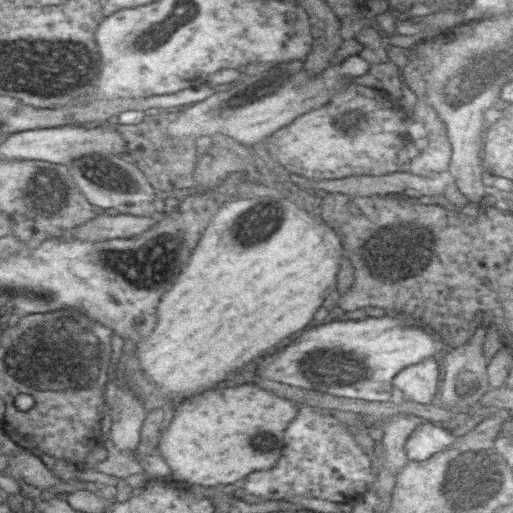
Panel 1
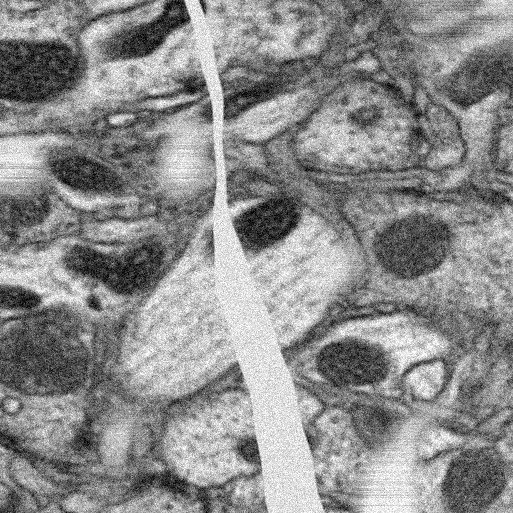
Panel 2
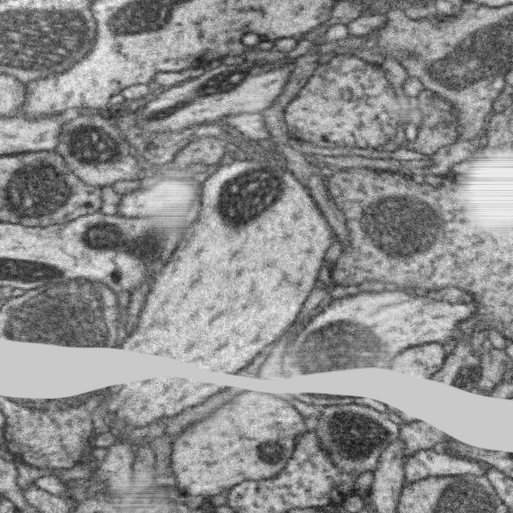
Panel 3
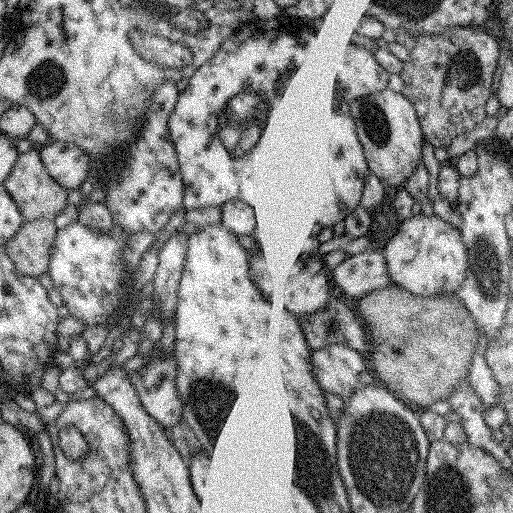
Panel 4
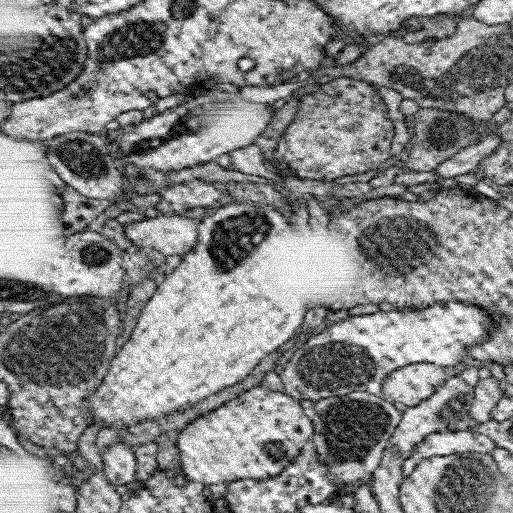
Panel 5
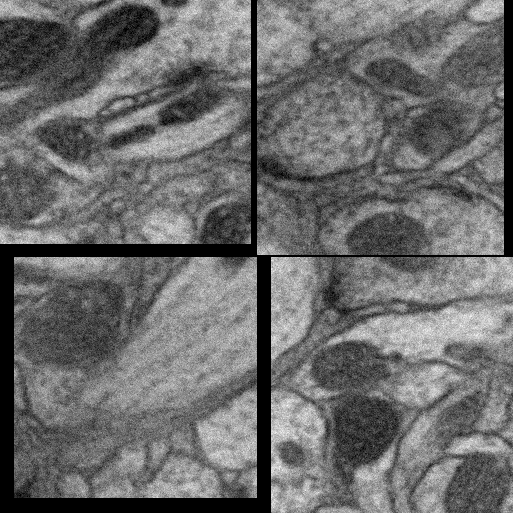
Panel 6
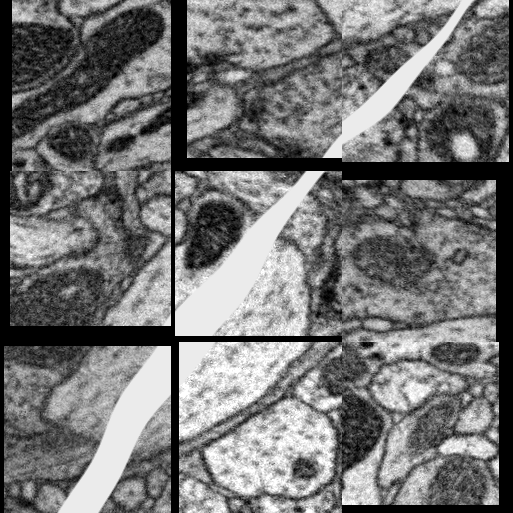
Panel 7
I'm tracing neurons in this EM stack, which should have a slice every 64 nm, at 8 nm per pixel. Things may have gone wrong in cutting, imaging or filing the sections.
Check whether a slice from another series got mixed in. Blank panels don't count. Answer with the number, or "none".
4

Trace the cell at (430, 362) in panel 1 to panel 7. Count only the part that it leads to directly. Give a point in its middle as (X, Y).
(402, 386)

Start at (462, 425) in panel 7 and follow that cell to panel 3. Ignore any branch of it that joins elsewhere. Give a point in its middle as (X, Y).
(493, 363)

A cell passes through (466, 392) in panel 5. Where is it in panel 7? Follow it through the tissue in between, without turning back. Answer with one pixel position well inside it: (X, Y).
(414, 441)

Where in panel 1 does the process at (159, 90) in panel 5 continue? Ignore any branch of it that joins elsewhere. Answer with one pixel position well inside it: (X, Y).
(213, 19)

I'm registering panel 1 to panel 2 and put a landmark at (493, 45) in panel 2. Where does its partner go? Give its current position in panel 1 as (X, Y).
(486, 47)

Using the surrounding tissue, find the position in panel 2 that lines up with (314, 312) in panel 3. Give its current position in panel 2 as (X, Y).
(328, 329)

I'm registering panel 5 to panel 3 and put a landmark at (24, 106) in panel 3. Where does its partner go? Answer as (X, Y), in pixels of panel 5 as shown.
(21, 124)

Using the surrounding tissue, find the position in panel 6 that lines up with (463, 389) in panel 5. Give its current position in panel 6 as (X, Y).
(477, 389)

